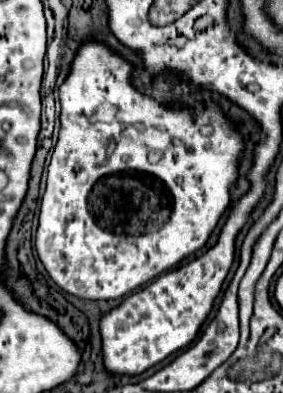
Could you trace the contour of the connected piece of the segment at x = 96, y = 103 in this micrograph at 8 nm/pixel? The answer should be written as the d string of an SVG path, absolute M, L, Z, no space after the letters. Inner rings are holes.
M85 41L81 45L73 65L71 65L69 77L63 81L63 85L59 89L59 97L61 97L59 139L57 139L57 145L55 145L53 155L51 155L49 173L47 173L47 189L45 189L45 195L41 199L39 227L37 227L37 235L35 235L35 251L37 251L39 261L45 267L47 275L55 281L55 285L61 287L63 291L71 293L71 295L77 295L77 297L83 297L83 299L121 299L127 293L131 293L133 289L153 281L155 277L159 277L161 273L165 273L167 269L175 267L179 261L183 261L185 257L189 257L191 253L201 249L207 243L211 231L217 227L219 217L231 205L229 189L237 179L237 163L239 163L239 157L241 157L241 151L243 151L241 135L227 121L227 117L219 111L219 107L205 107L203 111L197 111L197 109L181 109L181 111L165 109L159 103L155 103L151 97L145 97L145 95L137 93L137 89L133 89L133 85L129 83L131 73L133 73L133 67L125 59L115 55L107 45L97 43L97 41ZM105 109L111 109L111 113L115 117L105 119L103 117ZM199 119L213 125L211 135L207 135L207 137L199 135L197 125L195 125ZM111 139L115 139L117 145L109 153L107 143Z

